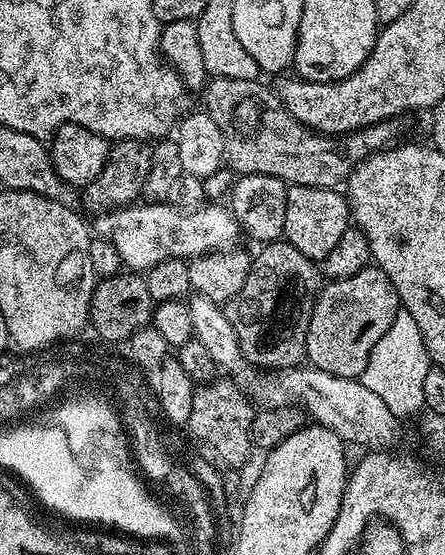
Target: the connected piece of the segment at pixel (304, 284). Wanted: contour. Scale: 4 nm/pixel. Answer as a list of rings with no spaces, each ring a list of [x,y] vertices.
[[[285,241],[267,243],[259,251],[262,252],[253,256],[250,272],[246,274],[244,281],[244,289],[240,289],[240,293],[230,299],[225,312],[236,331],[239,347],[248,364],[254,367],[256,365],[258,369],[296,367],[306,359],[308,325],[320,290],[320,267],[315,260],[304,257],[300,249]]]

